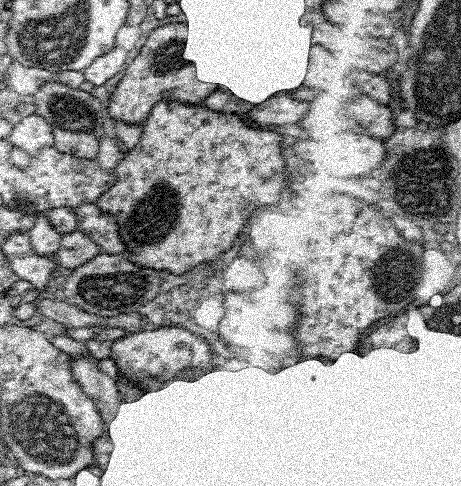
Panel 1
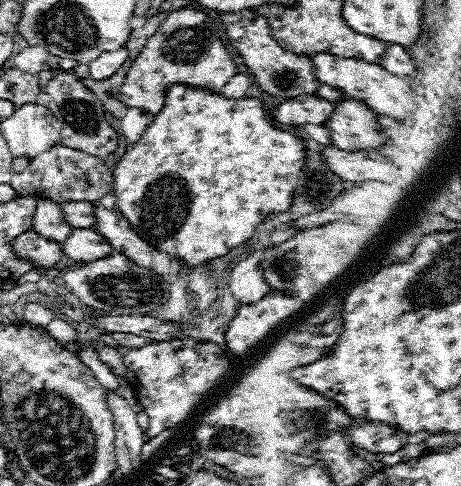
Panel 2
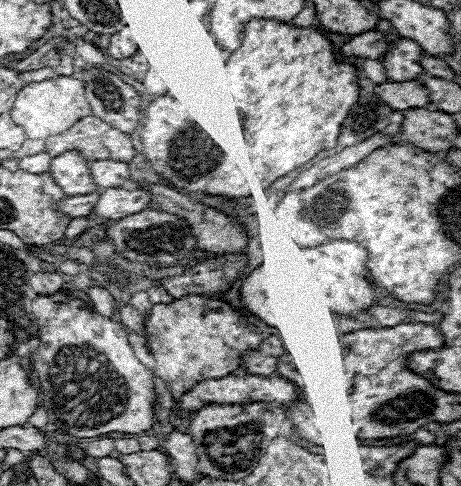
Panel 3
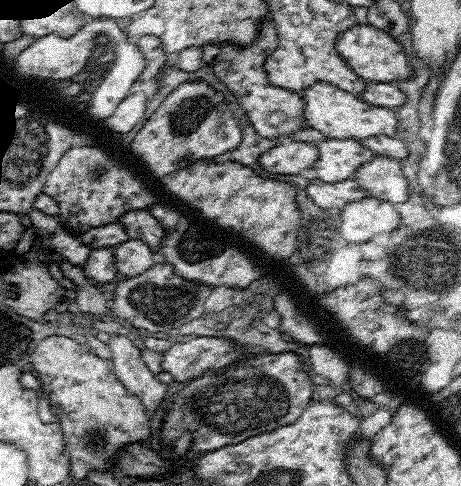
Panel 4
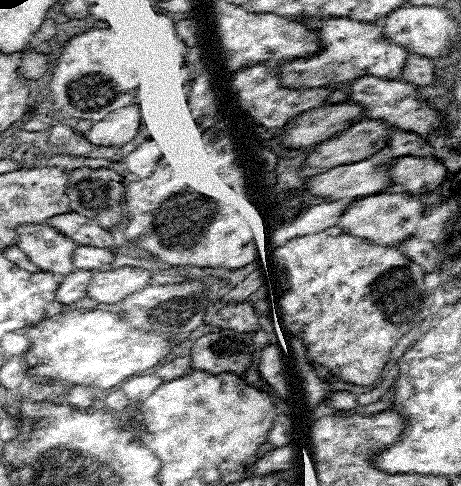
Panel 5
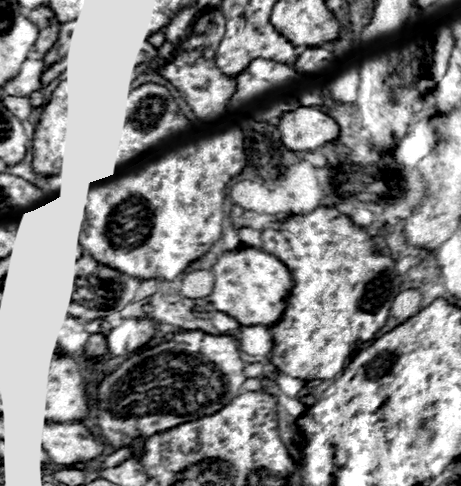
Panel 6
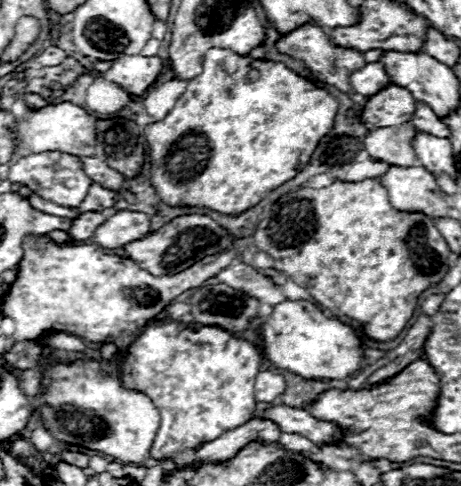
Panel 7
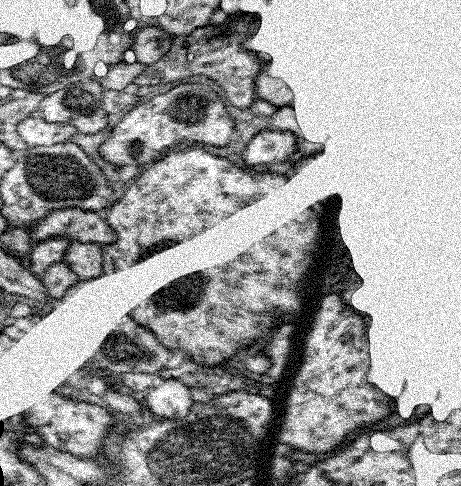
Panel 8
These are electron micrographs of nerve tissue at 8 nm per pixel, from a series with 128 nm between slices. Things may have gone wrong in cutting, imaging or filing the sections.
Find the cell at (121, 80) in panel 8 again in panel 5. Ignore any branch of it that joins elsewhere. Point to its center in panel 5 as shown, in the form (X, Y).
(120, 127)

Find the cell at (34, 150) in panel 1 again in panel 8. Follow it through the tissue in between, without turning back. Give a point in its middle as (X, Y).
(38, 134)

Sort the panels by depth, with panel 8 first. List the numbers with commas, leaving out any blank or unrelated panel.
8, 6, 4, 1, 2, 3, 5, 7

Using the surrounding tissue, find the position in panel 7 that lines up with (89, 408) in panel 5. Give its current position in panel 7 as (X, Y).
(86, 349)

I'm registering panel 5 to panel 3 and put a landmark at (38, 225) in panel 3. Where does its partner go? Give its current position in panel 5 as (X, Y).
(12, 317)

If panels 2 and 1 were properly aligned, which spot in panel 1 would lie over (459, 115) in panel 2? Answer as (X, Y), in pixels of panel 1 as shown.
(446, 91)

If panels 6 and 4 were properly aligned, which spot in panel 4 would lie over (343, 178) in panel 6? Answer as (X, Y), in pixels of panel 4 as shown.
(375, 261)

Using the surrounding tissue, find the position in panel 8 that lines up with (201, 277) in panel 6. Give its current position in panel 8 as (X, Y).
(262, 352)

